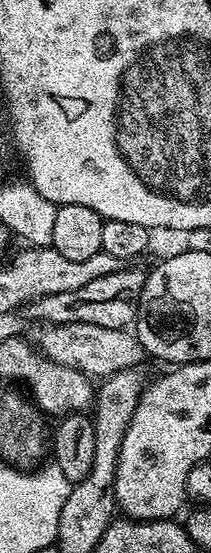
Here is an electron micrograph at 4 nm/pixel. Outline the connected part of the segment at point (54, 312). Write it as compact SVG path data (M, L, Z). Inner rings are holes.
M122 266L115 274L107 274L107 278L95 278L95 282L87 282L87 286L79 286L79 290L63 290L63 294L47 294L38 300L25 305L23 312L33 322L47 324L70 324L71 322L91 322L104 328L128 329L136 321L137 309L141 303L141 291L145 285L146 273L133 266Z

